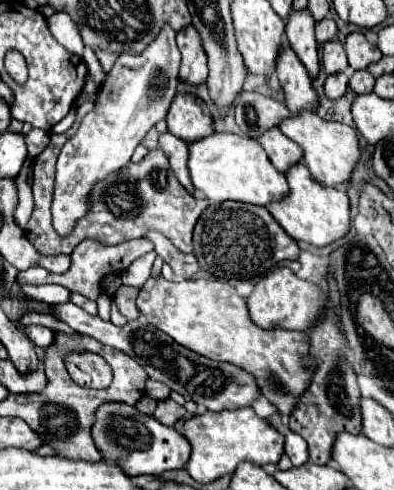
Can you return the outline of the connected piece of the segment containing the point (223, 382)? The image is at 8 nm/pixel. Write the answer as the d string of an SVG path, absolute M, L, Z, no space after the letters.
M71 302L57 304L55 316L61 322L69 324L75 332L87 334L87 336L99 340L101 344L117 348L117 350L125 352L127 356L135 358L141 364L141 368L149 374L151 380L163 382L171 390L179 392L185 400L193 400L195 404L203 406L205 410L219 412L219 410L227 410L227 408L243 408L243 406L251 406L253 400L259 398L259 388L251 374L239 370L233 364L215 362L215 360L203 358L199 354L193 354L191 350L185 350L175 340L171 340L167 334L163 334L161 330L157 330L155 326L151 326L147 322L141 324L141 320L131 320L125 326L115 326L111 322L101 320L99 316L87 314L85 310L81 310L79 306L75 306Z

